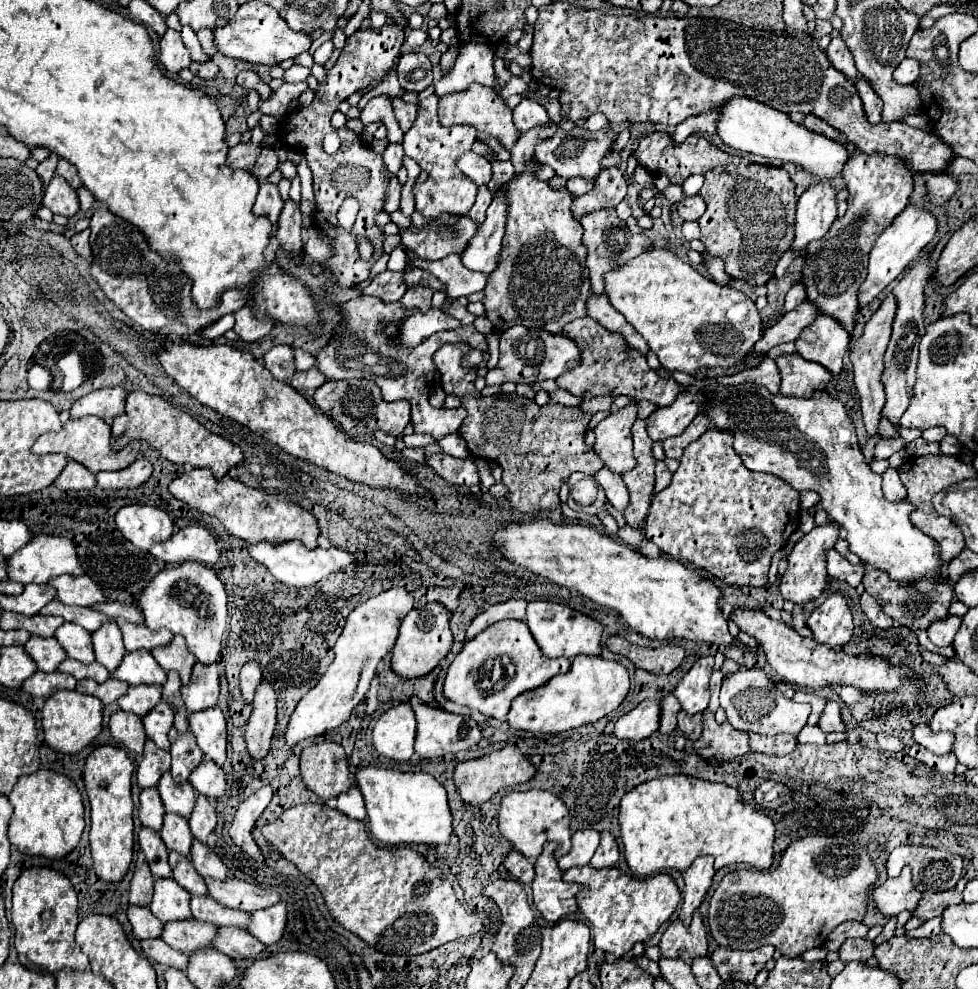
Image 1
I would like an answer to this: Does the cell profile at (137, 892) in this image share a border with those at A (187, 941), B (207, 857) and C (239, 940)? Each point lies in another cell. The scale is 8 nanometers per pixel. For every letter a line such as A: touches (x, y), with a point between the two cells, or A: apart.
A: apart
B: apart
C: apart

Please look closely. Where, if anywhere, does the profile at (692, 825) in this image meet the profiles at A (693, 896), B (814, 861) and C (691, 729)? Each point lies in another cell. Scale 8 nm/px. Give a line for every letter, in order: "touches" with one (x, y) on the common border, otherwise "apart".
A: touches (702, 855)
B: touches (757, 868)
C: apart

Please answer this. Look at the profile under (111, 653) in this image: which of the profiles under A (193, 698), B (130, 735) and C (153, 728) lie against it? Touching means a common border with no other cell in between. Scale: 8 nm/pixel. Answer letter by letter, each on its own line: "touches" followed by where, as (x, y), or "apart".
A: apart
B: apart
C: apart

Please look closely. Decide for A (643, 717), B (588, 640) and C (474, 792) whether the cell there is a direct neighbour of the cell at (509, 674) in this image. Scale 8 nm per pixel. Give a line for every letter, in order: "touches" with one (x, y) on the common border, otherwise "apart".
A: apart
B: touches (539, 646)
C: apart

